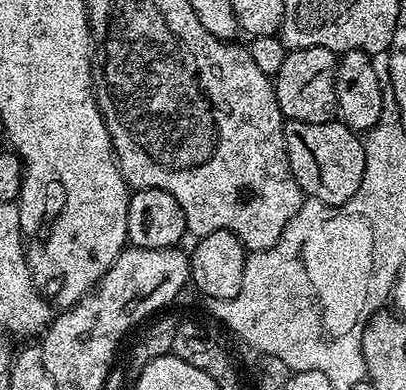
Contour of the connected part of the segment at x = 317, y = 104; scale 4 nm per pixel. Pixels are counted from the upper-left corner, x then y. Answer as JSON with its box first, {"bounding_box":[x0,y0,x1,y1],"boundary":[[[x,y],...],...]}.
{"bounding_box":[273,47,336,123],"boundary":[[[309,47],[299,51],[287,50],[280,73],[273,76],[274,92],[283,116],[305,123],[328,123],[335,118],[336,69],[335,52],[323,47]]]}

